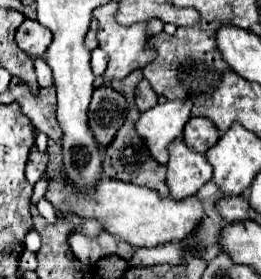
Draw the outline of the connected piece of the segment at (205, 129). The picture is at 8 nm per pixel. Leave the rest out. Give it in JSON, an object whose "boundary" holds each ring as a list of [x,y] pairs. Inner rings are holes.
{"boundary":[[[190,118],[184,128],[184,142],[200,154],[206,154],[218,138],[218,128],[208,118]]]}

